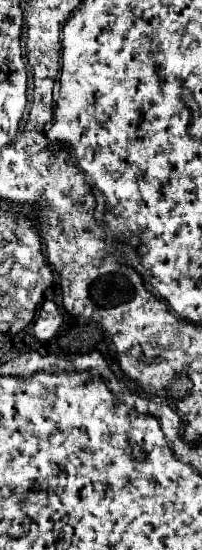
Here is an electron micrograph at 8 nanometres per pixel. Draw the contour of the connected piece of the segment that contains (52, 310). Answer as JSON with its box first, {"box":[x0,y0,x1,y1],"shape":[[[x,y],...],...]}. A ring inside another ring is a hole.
{"box":[33,301,63,341],"shape":[[[45,301],[39,307],[39,313],[33,321],[33,335],[39,341],[49,341],[57,333],[57,329],[61,327],[61,323],[63,323],[63,317],[61,317],[57,305],[53,301]]]}

